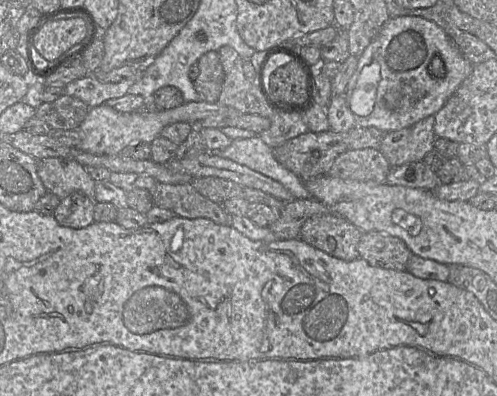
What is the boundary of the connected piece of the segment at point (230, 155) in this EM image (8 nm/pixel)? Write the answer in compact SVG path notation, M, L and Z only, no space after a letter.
M258 136L250 139L232 140L231 145L227 148L212 153L217 153L223 158L247 166L281 183L295 199L311 197L304 182L277 162L273 155L273 148Z

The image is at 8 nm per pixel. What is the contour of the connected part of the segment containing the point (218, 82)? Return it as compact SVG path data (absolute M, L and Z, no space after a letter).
M208 51L197 61L199 76L193 82L201 100L217 103L224 83L224 70L217 51Z

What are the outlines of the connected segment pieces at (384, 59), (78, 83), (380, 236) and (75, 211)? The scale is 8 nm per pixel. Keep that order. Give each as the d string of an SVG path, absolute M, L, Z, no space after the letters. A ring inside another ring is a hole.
M399 16L395 18L390 18L387 22L384 23L376 37L359 57L357 69L350 78L346 86L346 90L343 94L340 95L346 99L349 109L354 115L356 125L358 127L374 127L385 133L389 133L392 131L402 130L404 128L411 127L429 116L435 116L443 108L443 106L447 103L450 97L463 83L463 81L472 73L472 70L473 65L462 55L460 50L450 39L450 37L435 22L429 21L420 16ZM434 57L439 57L442 61L441 69L440 71L436 72L436 75L431 74L431 61Z
M88 74L68 83L64 95L74 97L93 108L104 104L107 100L120 98L128 94L129 88L137 82L137 75L118 83L101 82L96 76Z
M363 232L358 252L370 265L394 271L406 271L413 255L403 240L381 232Z
M74 192L62 199L53 216L59 225L74 229L85 228L94 222L95 200L81 192Z

